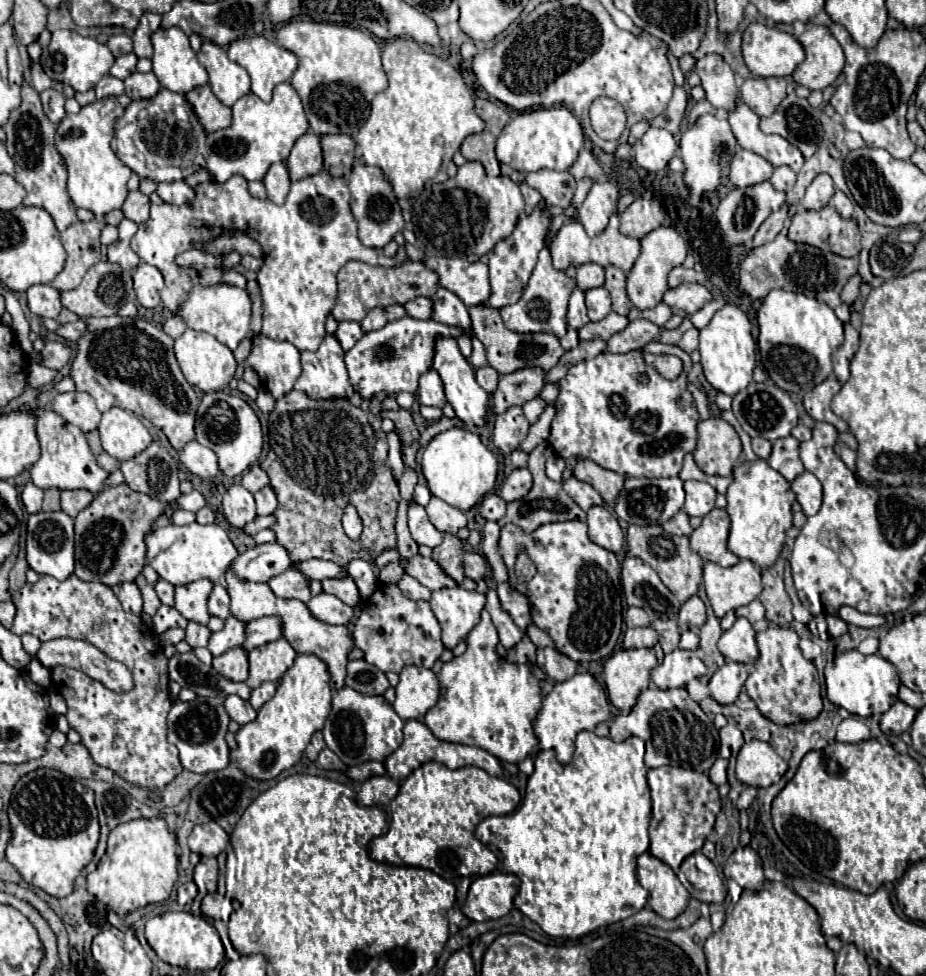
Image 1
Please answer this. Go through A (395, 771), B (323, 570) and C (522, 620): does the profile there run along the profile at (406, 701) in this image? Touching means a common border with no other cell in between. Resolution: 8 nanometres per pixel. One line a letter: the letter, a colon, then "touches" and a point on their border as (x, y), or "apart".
A: touches (414, 719)
B: apart
C: apart

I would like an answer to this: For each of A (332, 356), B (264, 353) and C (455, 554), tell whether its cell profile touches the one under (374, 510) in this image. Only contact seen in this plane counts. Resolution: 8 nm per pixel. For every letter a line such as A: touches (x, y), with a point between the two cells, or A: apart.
A: touches (319, 398)
B: touches (285, 394)
C: apart

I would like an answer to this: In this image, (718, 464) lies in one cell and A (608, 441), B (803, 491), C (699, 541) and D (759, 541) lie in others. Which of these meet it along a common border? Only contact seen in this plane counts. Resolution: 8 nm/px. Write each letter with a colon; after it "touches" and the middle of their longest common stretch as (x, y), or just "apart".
A: touches (697, 436)
B: apart
C: apart
D: touches (734, 467)

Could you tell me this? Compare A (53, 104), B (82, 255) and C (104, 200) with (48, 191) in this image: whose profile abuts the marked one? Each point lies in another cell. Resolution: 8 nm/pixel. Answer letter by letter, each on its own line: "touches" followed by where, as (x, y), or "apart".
A: touches (43, 111)
B: touches (70, 225)
C: touches (65, 168)

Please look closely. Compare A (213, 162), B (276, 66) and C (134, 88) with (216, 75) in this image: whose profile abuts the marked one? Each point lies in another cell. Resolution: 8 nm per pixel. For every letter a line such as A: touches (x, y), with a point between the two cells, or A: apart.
A: touches (240, 97)
B: touches (239, 65)
C: apart

